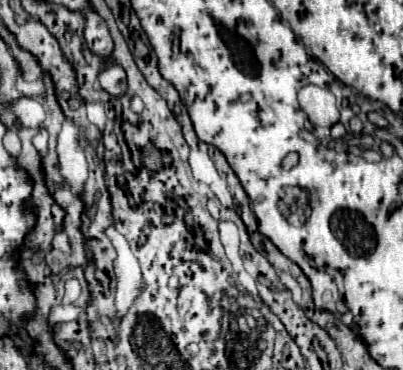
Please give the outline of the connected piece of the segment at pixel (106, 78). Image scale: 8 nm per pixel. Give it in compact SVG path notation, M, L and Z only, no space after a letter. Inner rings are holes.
M107 62L103 72L99 74L101 88L107 90L109 94L115 94L115 96L125 92L125 82L127 82L127 78L125 78L125 72L121 70L121 66L111 64L111 62Z

